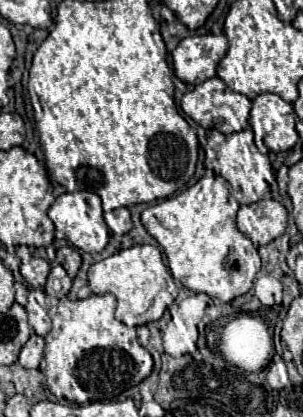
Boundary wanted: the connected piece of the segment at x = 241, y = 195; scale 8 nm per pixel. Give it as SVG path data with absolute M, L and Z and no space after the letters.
M212 129L204 152L206 168L211 170L212 167L216 175L222 175L232 185L236 201L241 206L260 201L266 195L266 191L270 191L270 183L274 181L273 167L268 156L256 149L252 139L252 129L244 129L232 135L222 135Z

